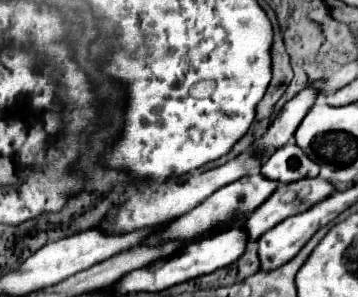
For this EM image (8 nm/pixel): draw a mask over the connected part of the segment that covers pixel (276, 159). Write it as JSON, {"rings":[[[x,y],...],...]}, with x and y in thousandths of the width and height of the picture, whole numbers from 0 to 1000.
{"rings":[[[799,485],[782,505],[771,505],[737,552],[732,586],[754,606],[804,620],[827,613],[838,599],[877,599],[894,586],[894,559],[872,545],[832,492]]]}

